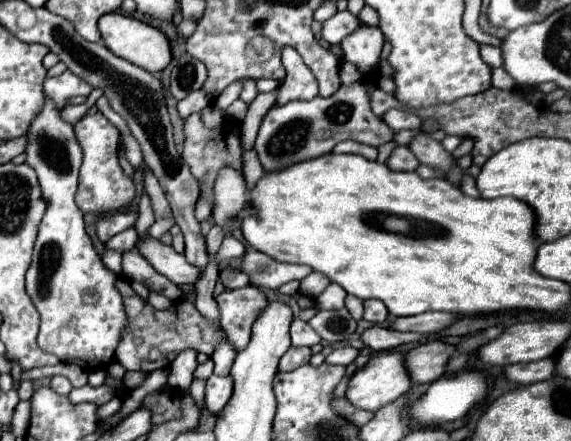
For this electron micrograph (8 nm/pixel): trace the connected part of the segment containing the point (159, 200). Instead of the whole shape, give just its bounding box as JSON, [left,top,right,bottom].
[143,164,171,218]

